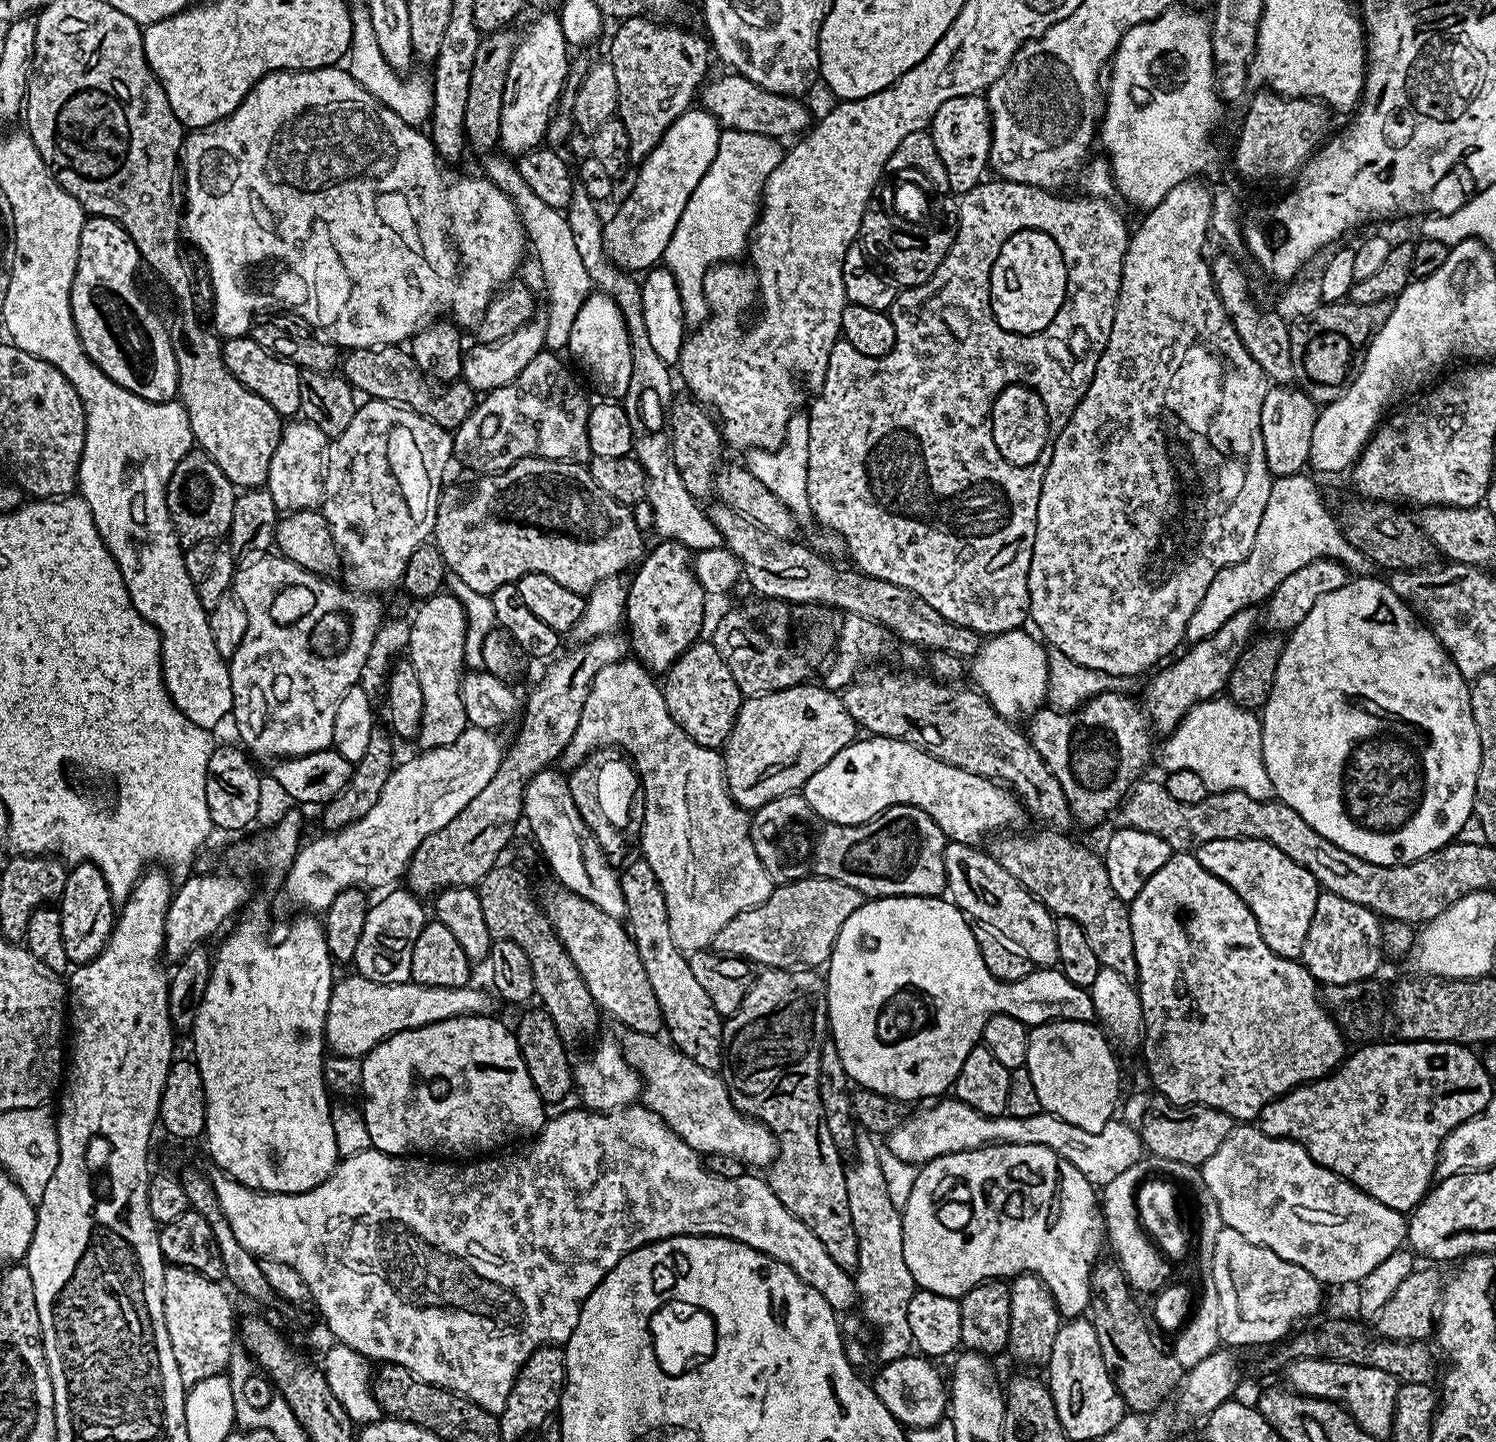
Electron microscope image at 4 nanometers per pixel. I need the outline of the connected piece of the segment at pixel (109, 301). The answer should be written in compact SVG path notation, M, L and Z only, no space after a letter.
M88 216L82 226L72 283L72 317L84 352L113 382L163 404L178 396L176 359L164 321L148 309L149 301L136 293L141 268L140 252L121 224L105 216Z

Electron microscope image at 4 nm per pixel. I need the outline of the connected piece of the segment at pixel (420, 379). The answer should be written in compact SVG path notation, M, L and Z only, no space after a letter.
M400 346L354 348L345 351L342 356L342 375L357 393L365 392L365 397L374 400L406 404L419 416L430 418L438 426L449 430L459 428L461 422L477 407L478 396L471 386L463 382L443 384L425 376L413 362L411 351Z

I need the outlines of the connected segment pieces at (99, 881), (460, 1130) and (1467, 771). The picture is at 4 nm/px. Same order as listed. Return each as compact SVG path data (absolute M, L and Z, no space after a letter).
M87 862L71 865L58 907L62 918L62 942L66 946L69 965L79 966L102 954L114 923L114 901L102 870Z
M477 1014L474 1016L456 1016L452 1020L439 1020L438 1022L434 1022L433 1024L427 1024L426 1026L422 1026L421 1028L407 1028L405 1032L399 1032L398 1034L394 1034L389 1040L383 1040L381 1044L376 1045L375 1048L372 1049L371 1052L368 1053L367 1056L363 1057L362 1063L360 1065L360 1084L362 1085L362 1089L364 1088L364 1104L362 1103L362 1115L364 1121L366 1122L366 1130L370 1134L370 1142L372 1143L372 1147L378 1149L380 1152L385 1152L386 1154L390 1154L391 1156L407 1156L409 1154L427 1154L432 1158L476 1158L481 1154L492 1154L497 1150L500 1150L500 1147L503 1144L508 1144L511 1140L516 1140L519 1136L528 1136L524 1138L532 1138L535 1137L536 1133L541 1132L546 1123L546 1117L544 1115L544 1106L545 1101L541 1100L540 1095L538 1094L538 1090L534 1086L534 1082L530 1078L530 1074L526 1070L526 1062L522 1058L522 1054L520 1053L520 1047L518 1046L518 1042L516 1041L516 1037L514 1035L513 1029L511 1027L508 1028L503 1024L500 1020L491 1020L491 1015L488 1014Z
M1352 578L1338 590L1334 590L1330 594L1318 598L1318 602L1314 602L1314 610L1310 610L1310 614L1306 614L1306 618L1302 618L1302 622L1292 629L1290 635L1284 641L1282 658L1278 658L1278 670L1274 678L1274 686L1270 690L1270 698L1264 703L1262 709L1260 729L1262 730L1264 765L1270 774L1273 793L1278 797L1280 803L1298 810L1298 814L1302 814L1302 818L1306 818L1306 822L1310 822L1310 826L1314 826L1314 830L1318 830L1318 834L1322 834L1322 838L1334 842L1334 846L1342 846L1342 850L1350 850L1350 854L1358 854L1358 858L1366 858L1366 862L1409 864L1415 860L1421 860L1424 856L1430 855L1431 852L1443 848L1444 845L1453 843L1459 837L1464 823L1473 819L1476 803L1476 779L1480 769L1480 739L1478 738L1478 726L1474 722L1474 714L1470 710L1469 681L1465 680L1464 675L1458 670L1458 666L1448 657L1448 651L1440 645L1436 635L1421 623L1416 613L1405 601L1401 600L1398 594L1394 594L1391 583L1384 581L1383 584L1380 580L1356 580L1356 578Z

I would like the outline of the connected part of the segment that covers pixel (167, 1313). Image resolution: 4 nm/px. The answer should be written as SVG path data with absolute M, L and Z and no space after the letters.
M168 1266L164 1269L164 1321L166 1334L170 1334L170 1346L174 1350L174 1362L178 1362L178 1374L186 1386L202 1382L202 1378L221 1375L232 1360L232 1343L238 1340L238 1320L232 1317L232 1304L224 1293L223 1283L206 1278L189 1268Z

